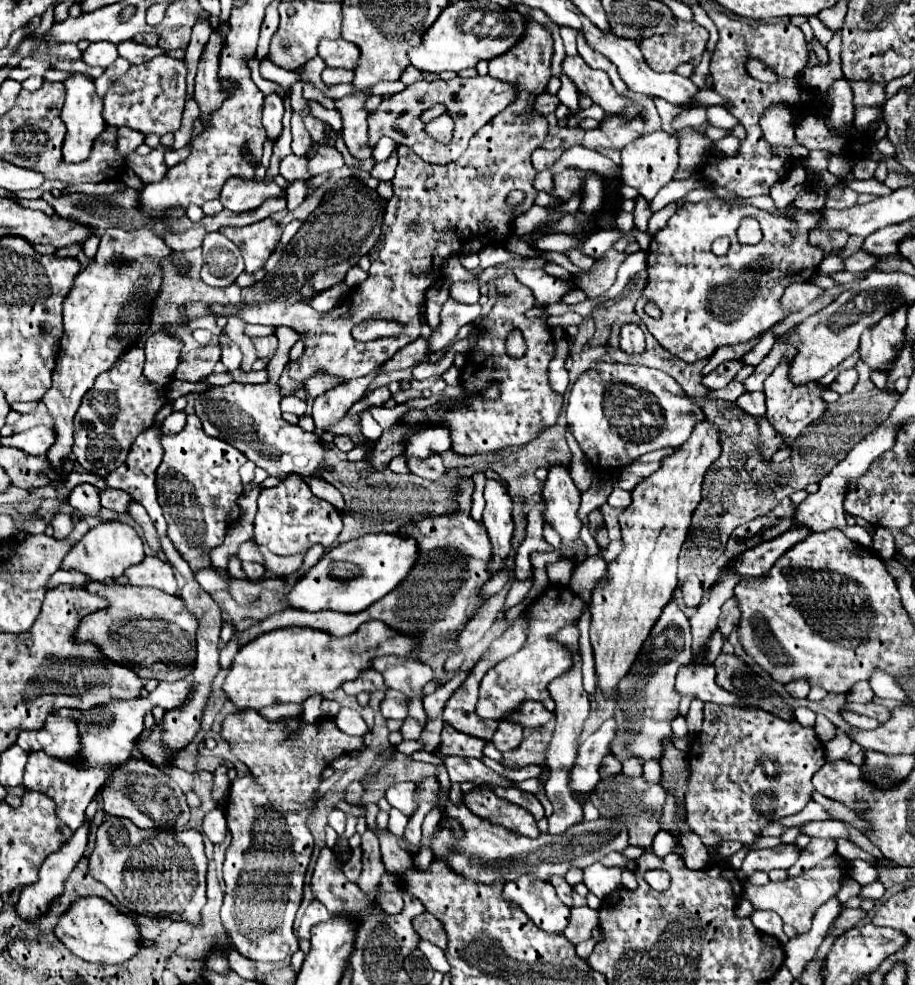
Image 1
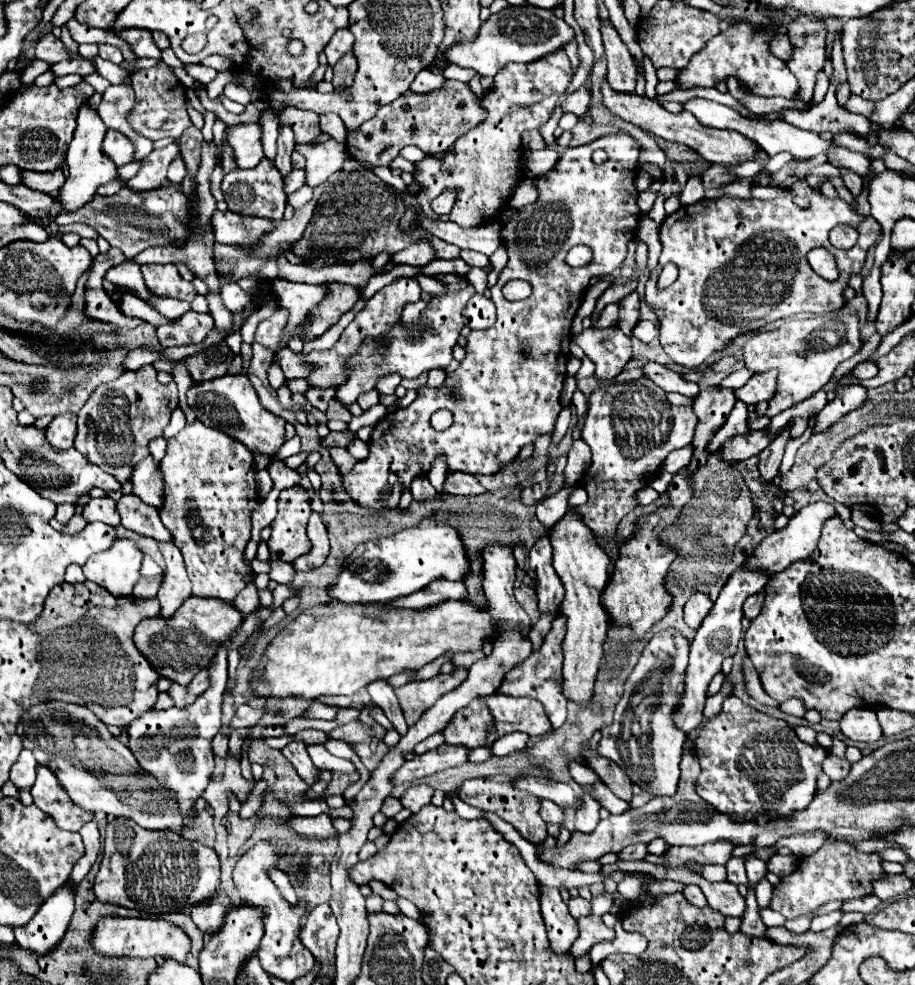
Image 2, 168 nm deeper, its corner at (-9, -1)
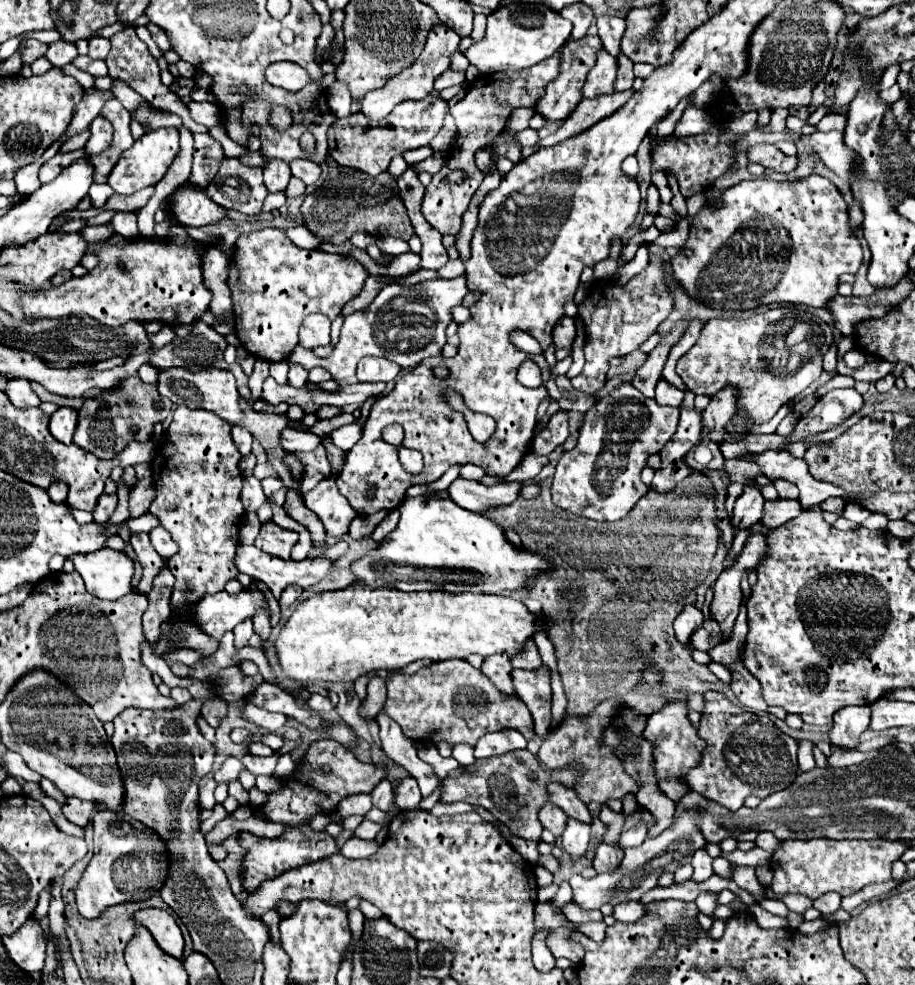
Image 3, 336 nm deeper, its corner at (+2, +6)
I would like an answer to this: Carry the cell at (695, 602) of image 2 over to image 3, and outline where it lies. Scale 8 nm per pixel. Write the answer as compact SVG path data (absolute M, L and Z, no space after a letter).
M685 604L675 618L675 634L679 642L689 644L689 636L703 624L703 612L695 604Z

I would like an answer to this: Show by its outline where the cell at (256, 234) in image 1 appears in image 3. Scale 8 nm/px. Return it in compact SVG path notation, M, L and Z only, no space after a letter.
M187 186L179 188L171 198L171 212L181 224L187 224L191 228L201 228L213 222L219 222L227 216L225 208L219 208L205 192L191 190Z

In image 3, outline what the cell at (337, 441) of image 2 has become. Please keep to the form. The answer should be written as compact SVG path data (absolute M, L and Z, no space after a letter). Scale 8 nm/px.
M285 428L281 434L281 446L289 452L309 452L315 450L321 444L321 438L317 438L311 432L297 432L291 428Z

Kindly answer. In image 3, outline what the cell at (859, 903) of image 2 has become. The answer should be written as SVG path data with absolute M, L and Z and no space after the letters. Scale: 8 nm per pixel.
M827 892L821 898L813 900L813 906L821 912L821 914L833 914L841 908L841 896L837 892Z

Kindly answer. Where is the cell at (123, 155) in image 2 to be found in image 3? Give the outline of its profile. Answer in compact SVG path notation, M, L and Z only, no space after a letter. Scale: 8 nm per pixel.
M97 116L97 118L91 122L89 132L91 132L91 136L89 136L87 144L85 144L85 152L87 152L89 156L99 154L99 152L103 152L105 148L111 146L113 128L111 128L111 124L109 124L105 118Z

